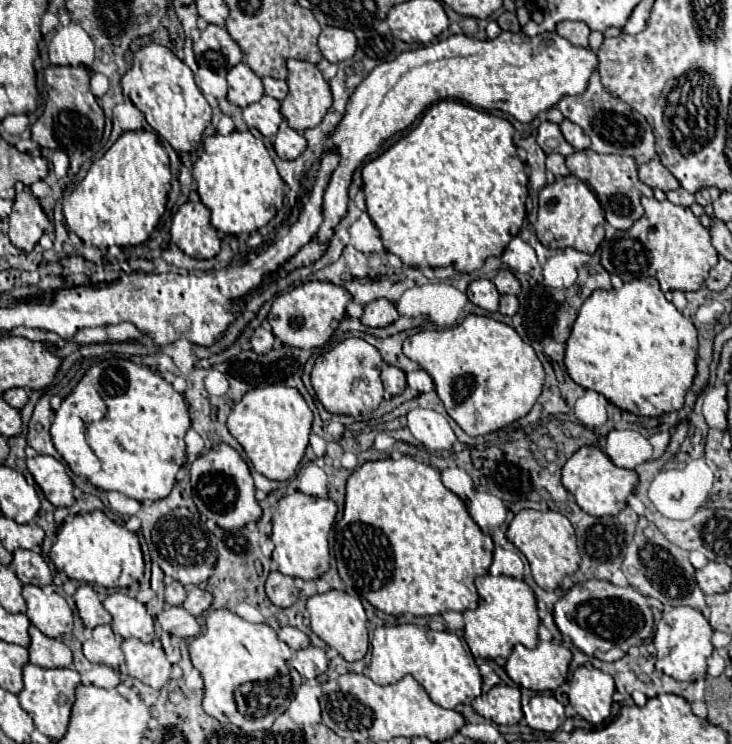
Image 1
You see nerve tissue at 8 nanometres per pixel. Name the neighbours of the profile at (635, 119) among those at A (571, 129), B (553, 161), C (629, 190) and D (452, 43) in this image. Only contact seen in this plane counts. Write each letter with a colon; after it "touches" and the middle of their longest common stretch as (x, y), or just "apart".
A: touches (580, 128)
B: apart
C: touches (615, 154)
D: touches (581, 92)

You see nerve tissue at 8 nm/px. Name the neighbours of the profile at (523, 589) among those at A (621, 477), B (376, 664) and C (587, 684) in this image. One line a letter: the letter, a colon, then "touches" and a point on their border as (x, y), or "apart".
A: apart
B: touches (468, 647)
C: apart

